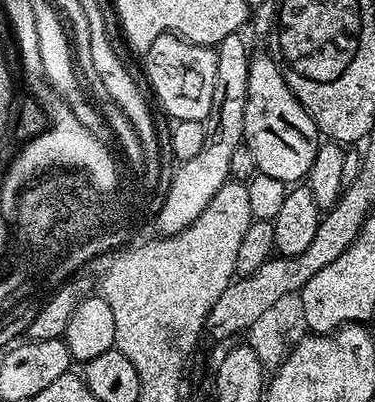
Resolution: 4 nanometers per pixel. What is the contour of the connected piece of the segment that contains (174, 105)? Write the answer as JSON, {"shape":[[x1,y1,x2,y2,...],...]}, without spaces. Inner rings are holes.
{"shape":[[160,34,142,55,142,65,151,97,160,101,159,109,170,119,178,122,207,119,214,104,214,80,218,80,218,56,213,47,187,42,176,34]]}

